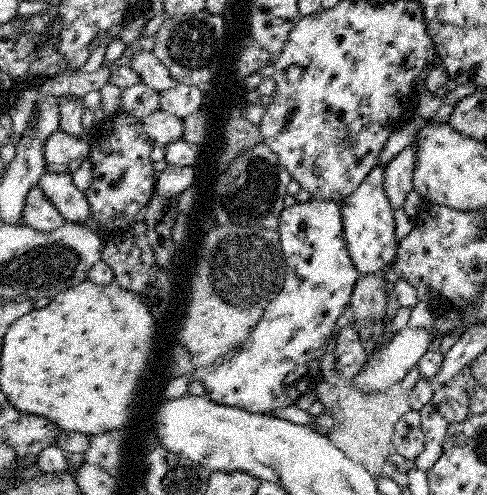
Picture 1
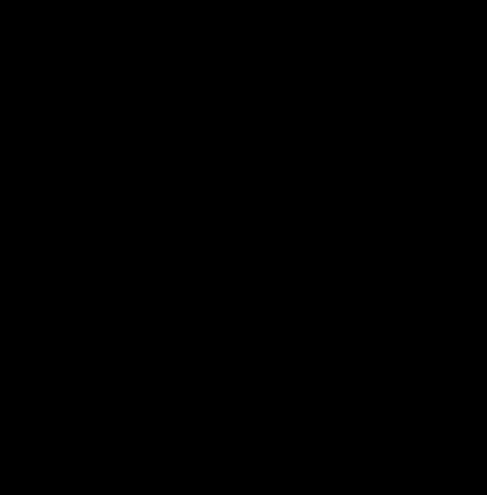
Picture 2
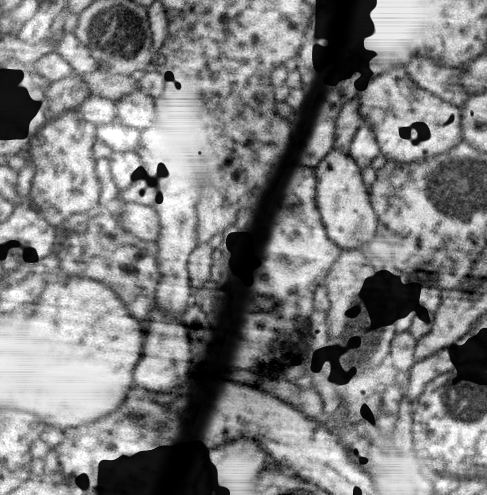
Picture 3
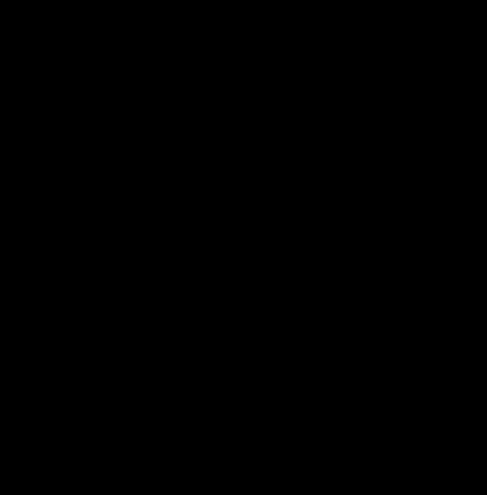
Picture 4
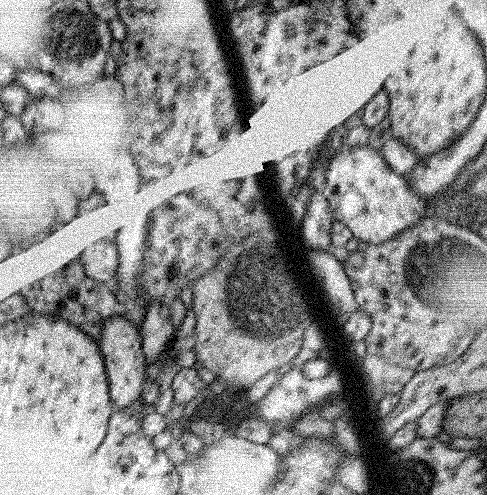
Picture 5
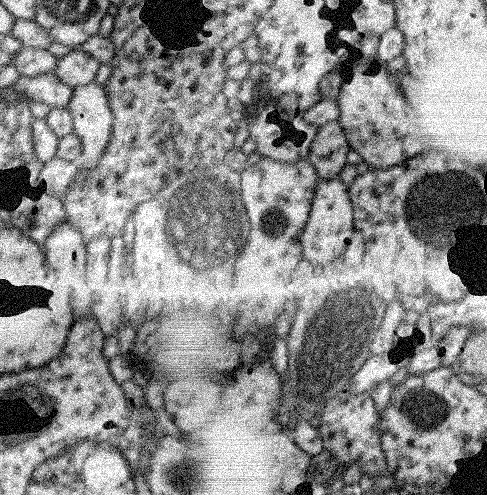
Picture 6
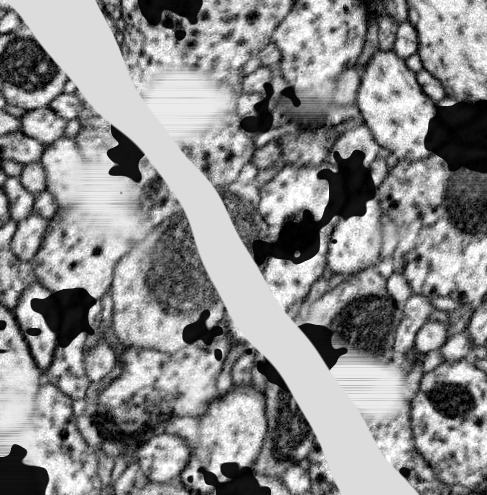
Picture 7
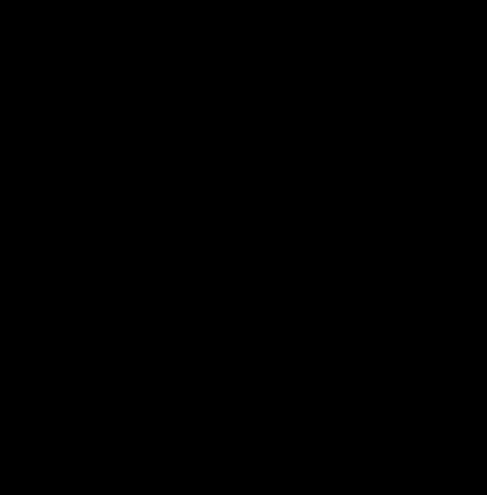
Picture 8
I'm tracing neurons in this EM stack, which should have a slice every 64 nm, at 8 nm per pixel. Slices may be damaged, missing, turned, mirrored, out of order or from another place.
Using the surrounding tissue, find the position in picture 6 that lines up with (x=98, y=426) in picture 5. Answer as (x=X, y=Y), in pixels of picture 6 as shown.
(x=53, y=339)

